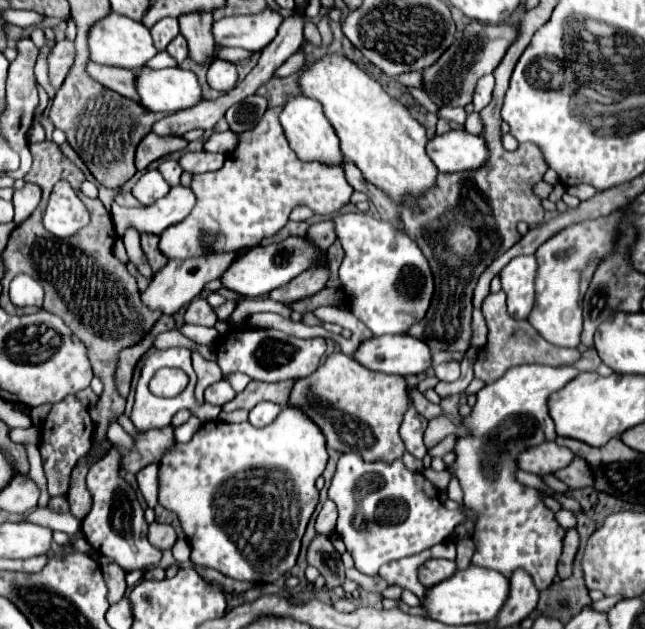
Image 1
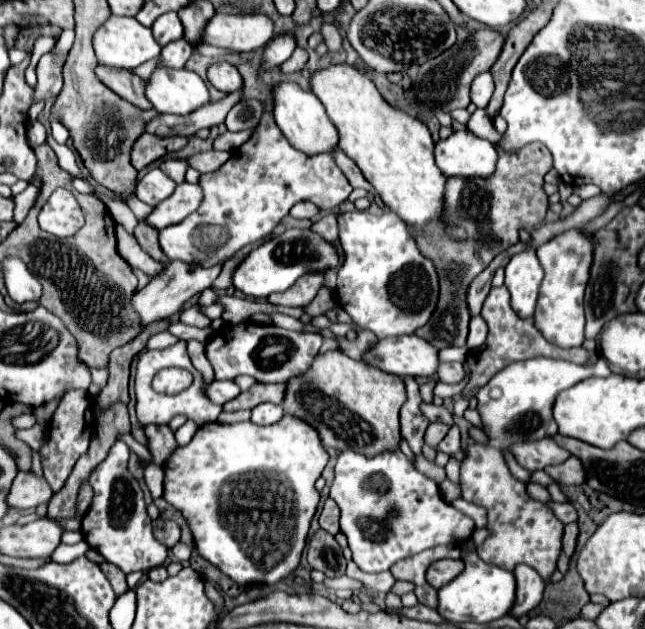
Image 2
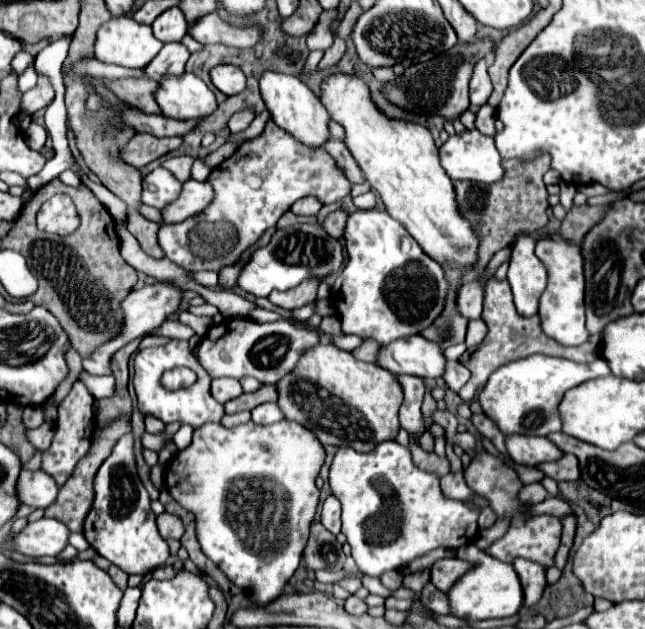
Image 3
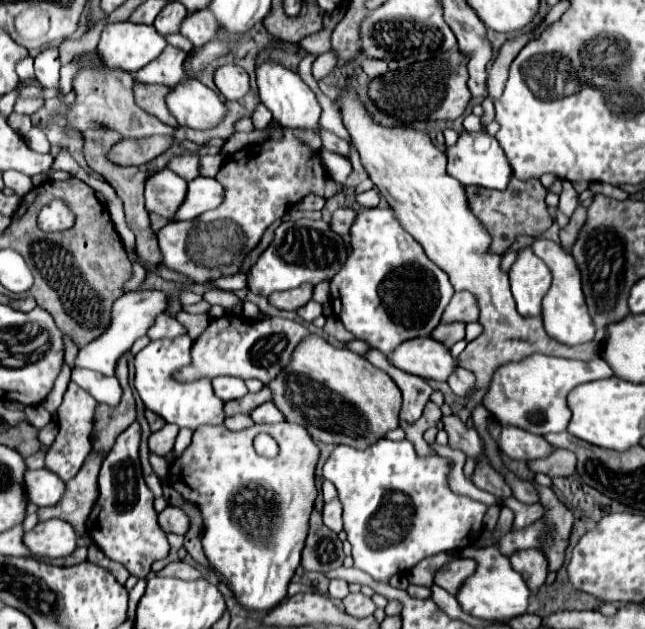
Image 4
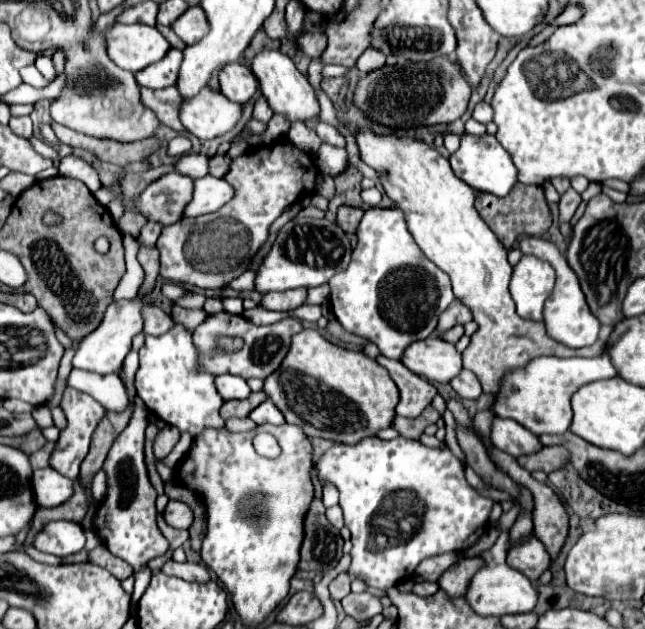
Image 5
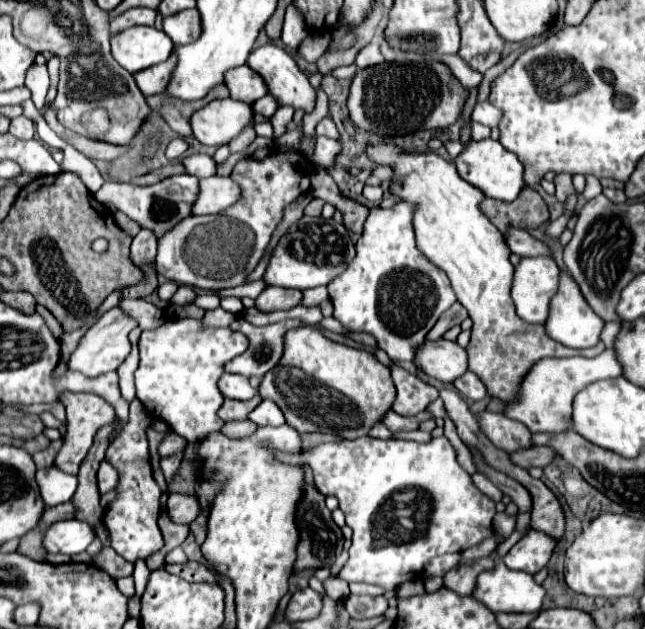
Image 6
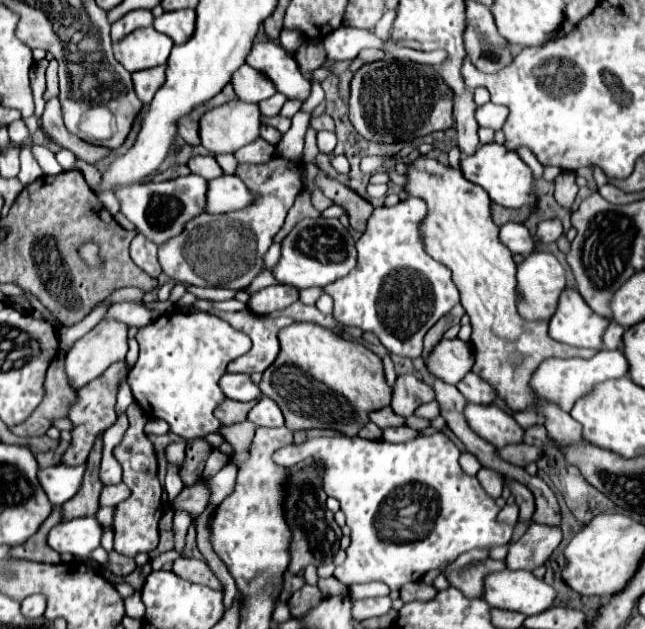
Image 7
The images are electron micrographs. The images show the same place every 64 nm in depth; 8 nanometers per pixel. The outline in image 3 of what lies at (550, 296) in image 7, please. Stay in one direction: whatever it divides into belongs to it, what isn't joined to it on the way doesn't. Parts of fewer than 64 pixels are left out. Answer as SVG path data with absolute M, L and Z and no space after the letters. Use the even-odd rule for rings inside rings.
M520 234L514 244L508 264L508 284L514 294L514 306L520 316L534 316L538 312L540 294L546 288L546 268L534 254L536 238Z

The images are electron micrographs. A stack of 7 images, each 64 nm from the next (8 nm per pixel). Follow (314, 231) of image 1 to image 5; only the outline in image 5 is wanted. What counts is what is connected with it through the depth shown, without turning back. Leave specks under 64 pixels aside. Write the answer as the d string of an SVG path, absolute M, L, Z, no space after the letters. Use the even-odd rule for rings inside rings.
M340 206L338 208L338 216L336 216L336 224L340 224L340 228L344 228L346 234L354 234L356 226L360 224L364 210L362 208L352 208L352 206Z

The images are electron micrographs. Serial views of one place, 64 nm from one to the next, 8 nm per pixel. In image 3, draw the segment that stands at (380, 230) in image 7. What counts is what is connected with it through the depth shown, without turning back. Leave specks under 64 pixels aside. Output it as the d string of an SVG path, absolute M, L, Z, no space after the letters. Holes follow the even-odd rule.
M380 198L374 208L348 214L344 240L348 260L334 284L342 334L374 338L386 346L392 340L420 334L436 320L448 292L444 272L406 228L388 216Z

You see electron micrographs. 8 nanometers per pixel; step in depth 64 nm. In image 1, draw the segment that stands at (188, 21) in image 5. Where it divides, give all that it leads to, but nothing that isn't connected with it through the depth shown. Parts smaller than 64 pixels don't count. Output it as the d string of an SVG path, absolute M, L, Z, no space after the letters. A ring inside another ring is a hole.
M264 8L262 12L250 16L222 18L214 22L212 32L216 44L238 46L252 52L260 52L264 46L268 46L274 40L282 20L284 18L280 12L272 8Z

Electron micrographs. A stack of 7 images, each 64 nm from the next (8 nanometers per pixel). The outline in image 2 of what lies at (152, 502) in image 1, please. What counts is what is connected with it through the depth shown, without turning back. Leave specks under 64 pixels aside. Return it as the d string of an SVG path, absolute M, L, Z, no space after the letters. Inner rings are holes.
M148 464L144 468L144 482L152 494L152 500L160 498L162 496L162 480L164 480L164 472L160 466L156 464Z

